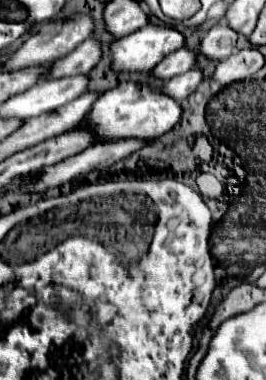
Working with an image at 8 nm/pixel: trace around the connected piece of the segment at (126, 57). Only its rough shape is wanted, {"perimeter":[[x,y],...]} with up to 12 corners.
{"perimeter":[[174,27],[112,41],[114,73],[146,73],[180,47]]}

